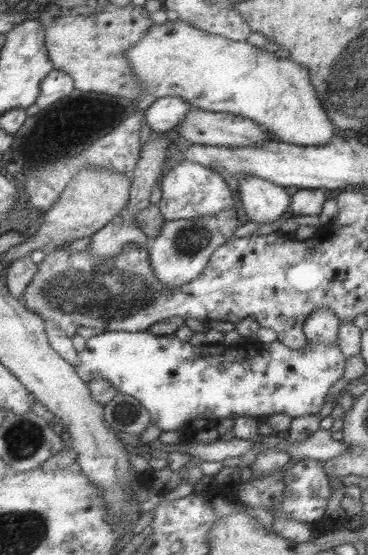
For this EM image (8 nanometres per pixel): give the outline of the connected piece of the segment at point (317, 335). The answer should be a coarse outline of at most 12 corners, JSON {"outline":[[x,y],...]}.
{"outline":[[330,308],[303,323],[306,340],[337,344],[340,320]]}

